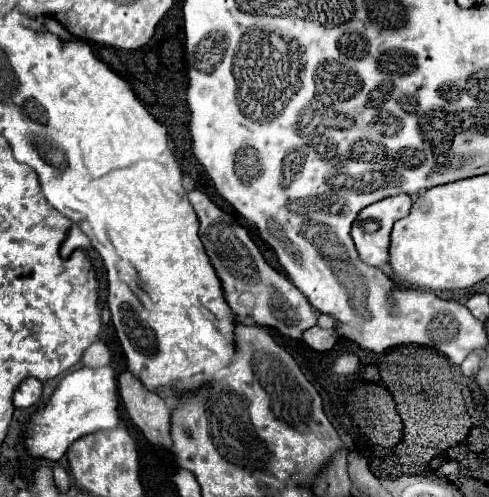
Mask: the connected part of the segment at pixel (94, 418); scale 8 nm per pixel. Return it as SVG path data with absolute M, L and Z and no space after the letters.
M80 367L60 381L44 411L36 409L30 415L28 423L24 425L26 447L32 457L58 461L76 439L94 431L116 429L118 423L120 415L118 415L116 371L112 367L94 367L94 369Z

